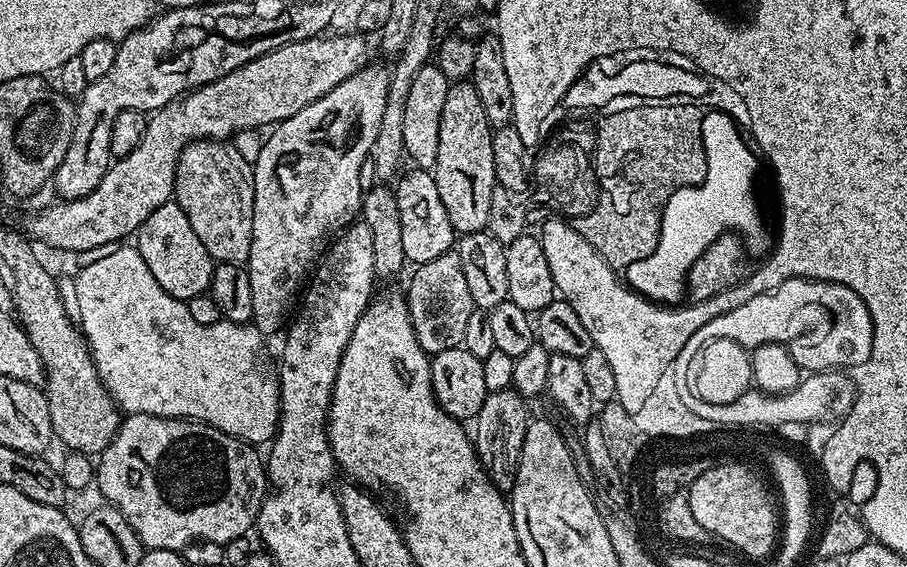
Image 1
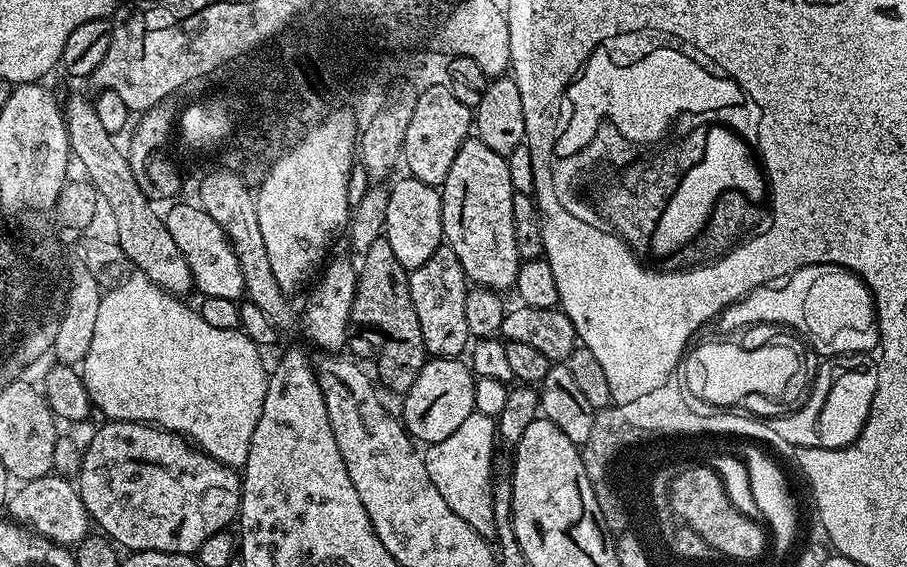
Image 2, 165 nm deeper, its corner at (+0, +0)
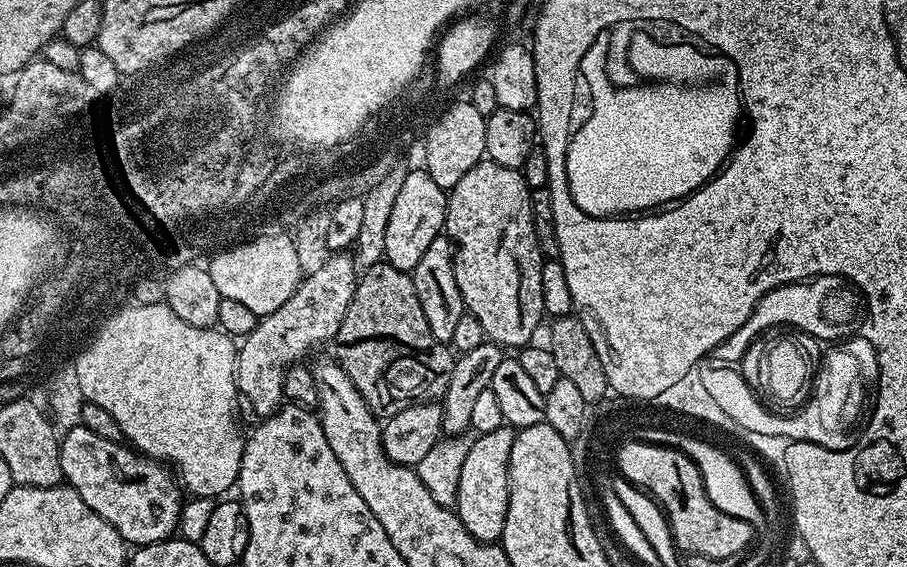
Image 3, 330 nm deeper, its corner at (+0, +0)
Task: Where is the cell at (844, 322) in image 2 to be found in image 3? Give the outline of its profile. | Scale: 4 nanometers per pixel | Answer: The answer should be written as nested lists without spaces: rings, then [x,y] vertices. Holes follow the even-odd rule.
[[[818,276],[809,281],[784,284],[766,293],[758,301],[750,318],[730,338],[715,348],[712,353],[713,359],[718,359],[715,361],[722,364],[734,362],[730,360],[743,359],[762,332],[784,324],[794,326],[803,335],[811,336],[820,342],[842,340],[853,331],[851,328],[856,320],[856,300],[858,304],[855,291],[841,277]]]

